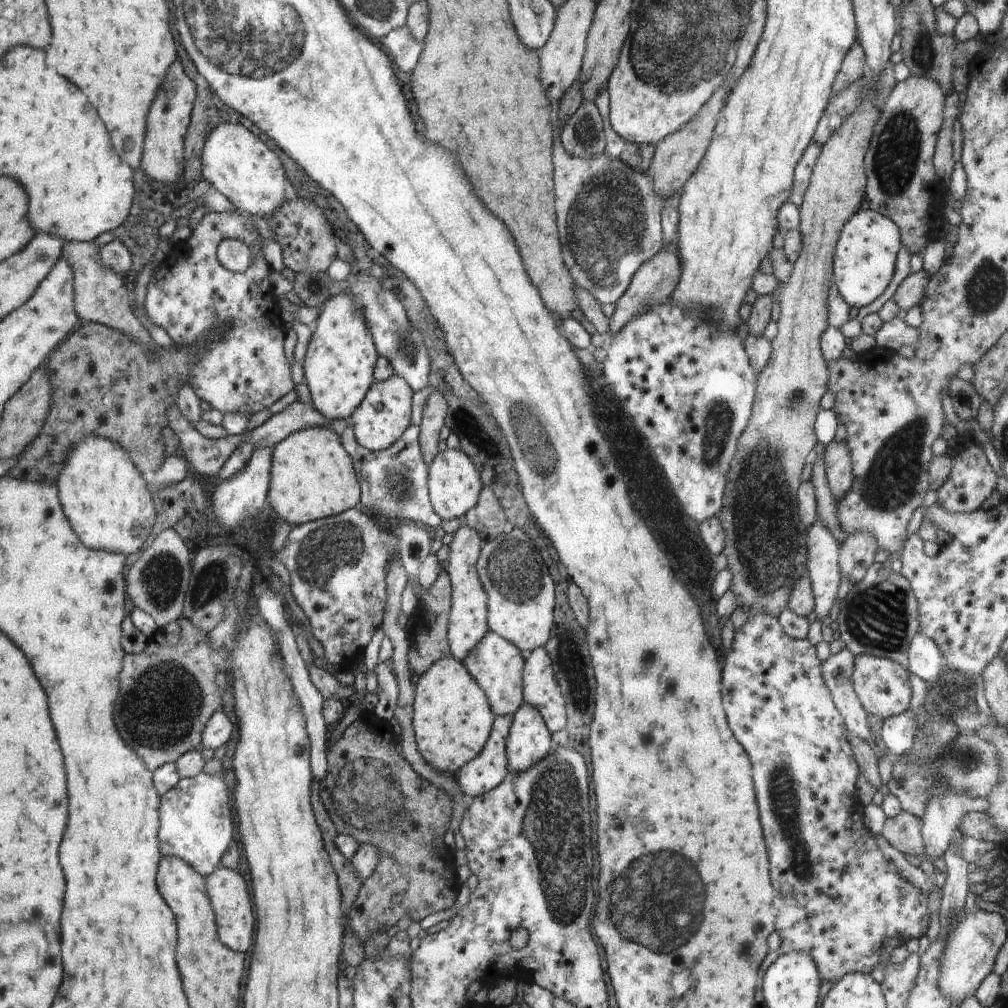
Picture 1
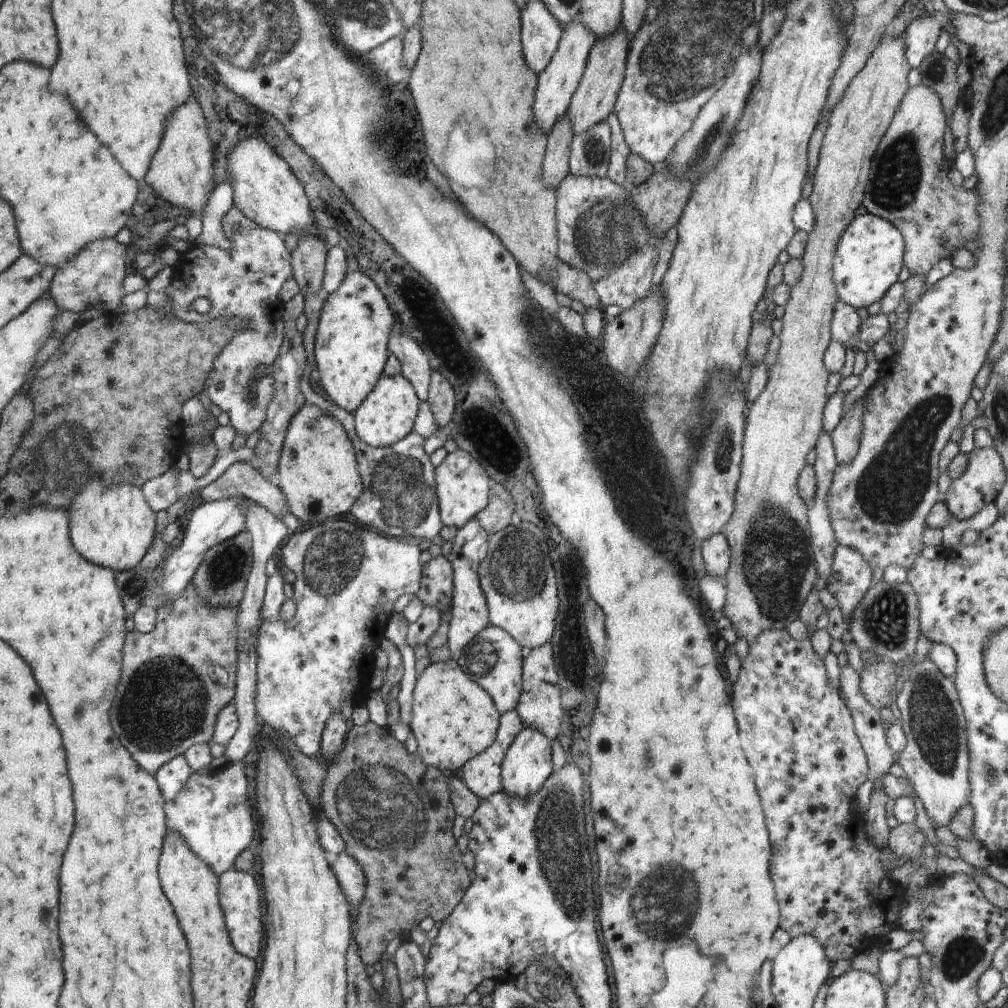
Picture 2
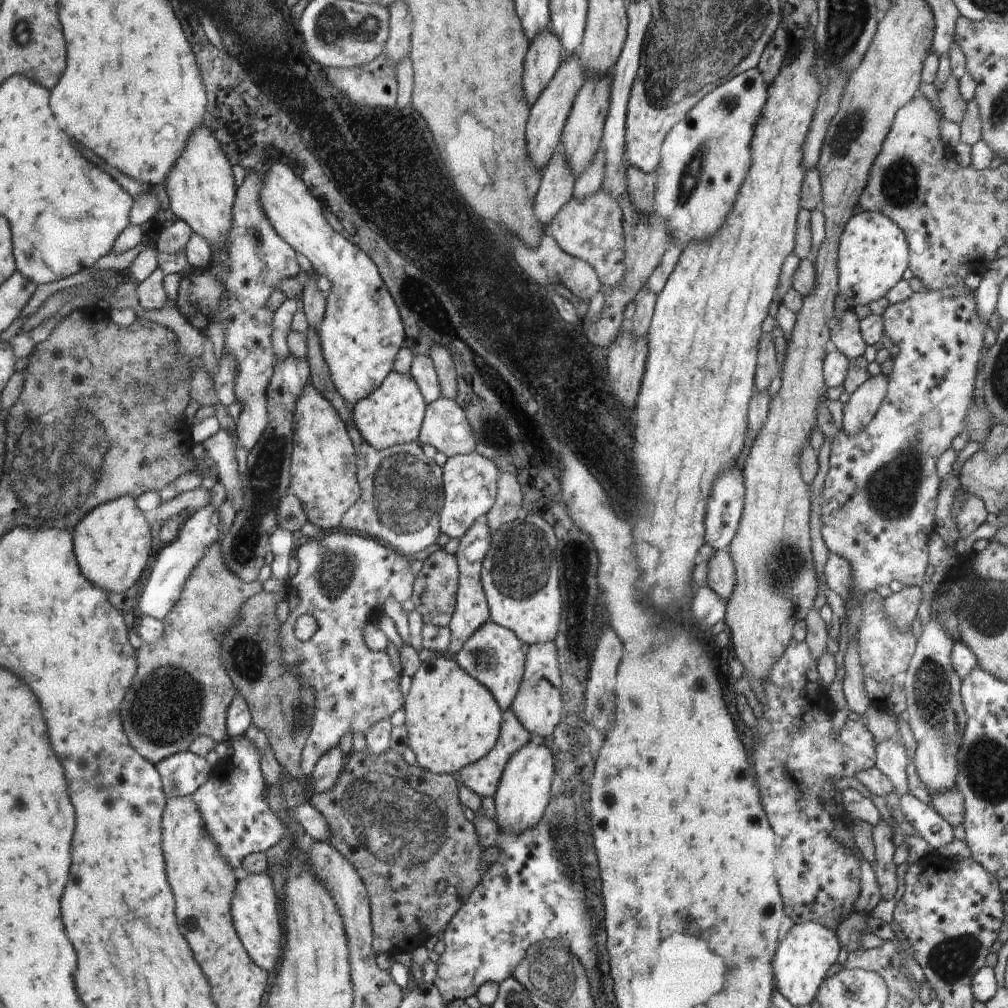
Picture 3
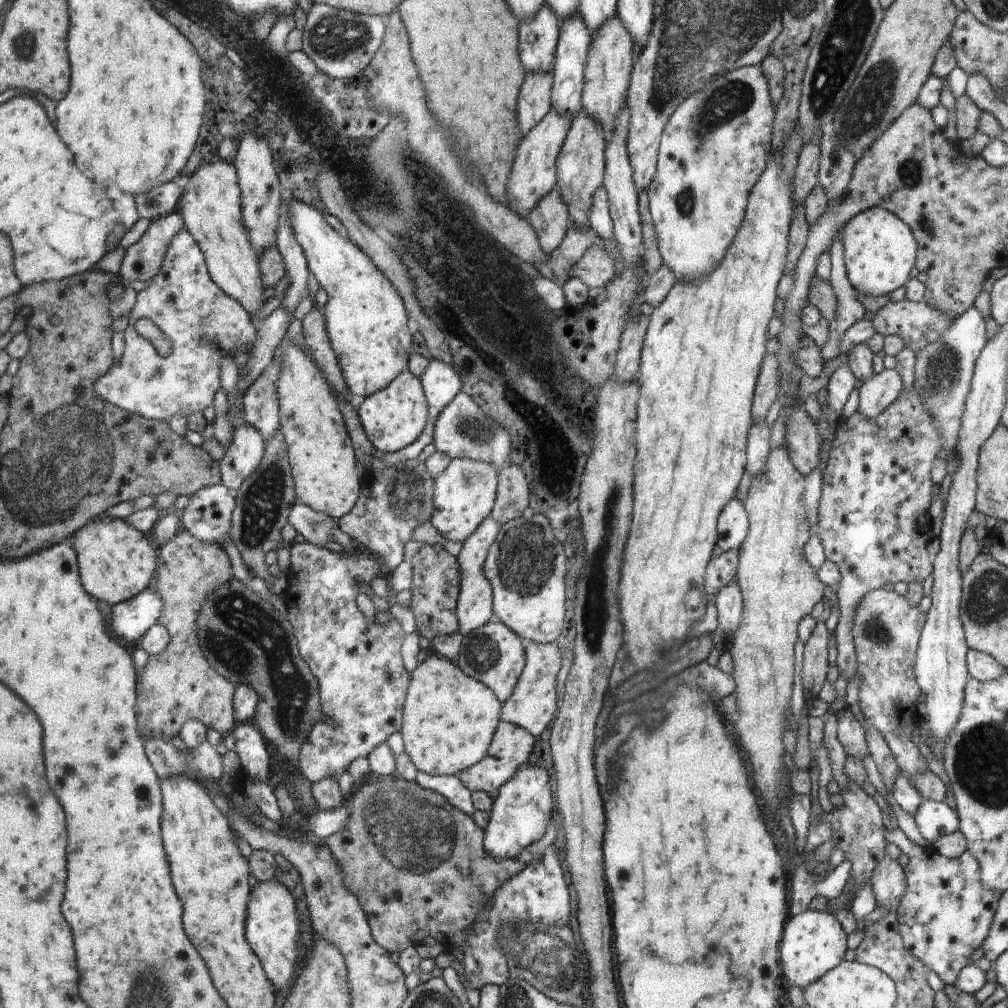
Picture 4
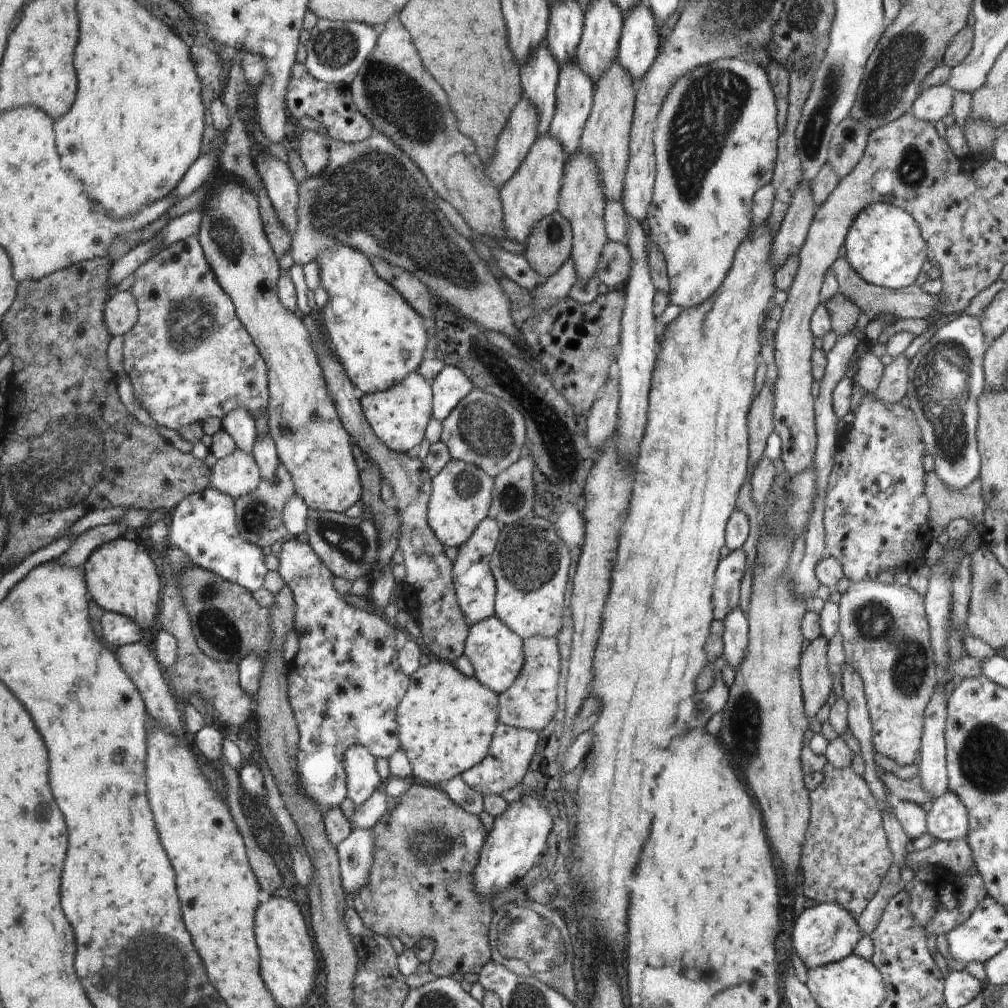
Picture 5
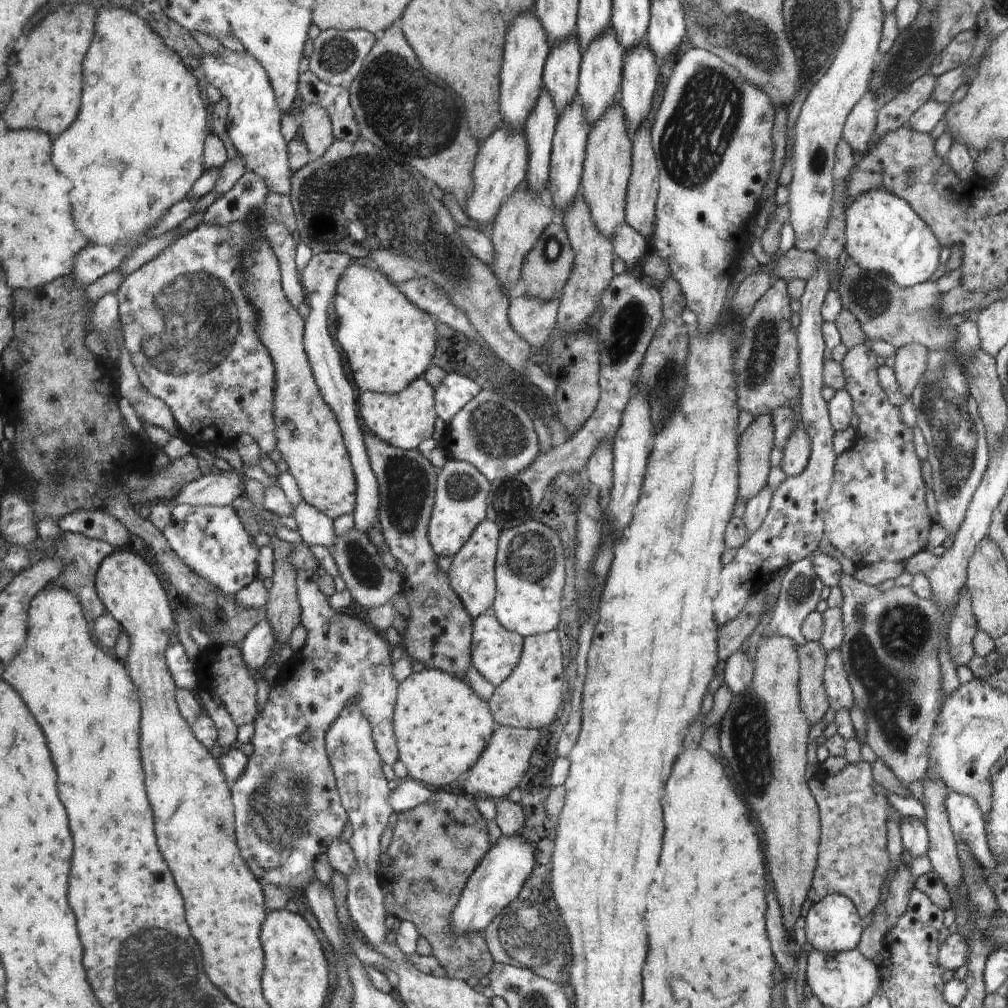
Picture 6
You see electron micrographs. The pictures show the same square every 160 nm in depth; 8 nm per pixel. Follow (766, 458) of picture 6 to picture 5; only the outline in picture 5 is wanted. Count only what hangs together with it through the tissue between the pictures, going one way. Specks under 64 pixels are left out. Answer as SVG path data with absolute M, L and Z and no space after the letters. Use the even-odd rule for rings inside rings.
M765 380L761 390L756 395L755 402L751 408L750 427L751 435L751 466L753 467L758 459L764 455L766 439L773 431L773 408L775 400L773 389L768 380Z

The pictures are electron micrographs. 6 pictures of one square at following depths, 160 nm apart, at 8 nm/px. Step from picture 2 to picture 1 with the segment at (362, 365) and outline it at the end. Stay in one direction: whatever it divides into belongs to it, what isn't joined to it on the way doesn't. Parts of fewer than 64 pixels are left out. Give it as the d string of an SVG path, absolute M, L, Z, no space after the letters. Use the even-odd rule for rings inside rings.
M348 292L331 296L320 310L304 356L304 381L314 409L326 419L349 420L363 403L375 381L379 352L356 298Z

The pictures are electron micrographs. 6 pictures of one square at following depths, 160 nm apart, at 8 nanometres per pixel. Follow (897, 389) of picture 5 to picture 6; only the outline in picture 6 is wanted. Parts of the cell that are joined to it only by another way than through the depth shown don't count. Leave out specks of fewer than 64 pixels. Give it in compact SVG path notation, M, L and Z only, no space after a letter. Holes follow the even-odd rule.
M918 343L901 346L895 352L893 369L905 399L910 398L926 370L927 352L928 349Z

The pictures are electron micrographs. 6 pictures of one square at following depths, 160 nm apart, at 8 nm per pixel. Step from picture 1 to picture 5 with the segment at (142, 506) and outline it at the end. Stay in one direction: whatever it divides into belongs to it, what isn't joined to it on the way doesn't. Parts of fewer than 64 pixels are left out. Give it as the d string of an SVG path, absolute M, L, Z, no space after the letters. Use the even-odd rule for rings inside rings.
M122 538L104 543L85 564L87 583L97 604L106 611L128 615L144 628L150 643L152 626L162 610L162 578L154 558L134 540Z

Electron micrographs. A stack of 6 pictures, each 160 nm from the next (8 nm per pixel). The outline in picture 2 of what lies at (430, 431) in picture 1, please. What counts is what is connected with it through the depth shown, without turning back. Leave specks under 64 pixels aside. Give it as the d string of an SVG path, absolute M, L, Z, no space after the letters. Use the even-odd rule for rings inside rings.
M432 371L431 394L426 400L439 427L450 425L457 406L455 391L442 372Z

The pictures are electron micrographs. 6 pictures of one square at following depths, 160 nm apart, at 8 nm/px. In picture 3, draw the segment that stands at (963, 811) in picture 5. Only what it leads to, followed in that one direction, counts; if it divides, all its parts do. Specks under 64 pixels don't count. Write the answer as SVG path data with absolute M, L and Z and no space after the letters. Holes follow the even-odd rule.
M912 793L899 796L900 810L918 834L938 853L938 850L948 846L954 839L950 823L936 812L936 809Z

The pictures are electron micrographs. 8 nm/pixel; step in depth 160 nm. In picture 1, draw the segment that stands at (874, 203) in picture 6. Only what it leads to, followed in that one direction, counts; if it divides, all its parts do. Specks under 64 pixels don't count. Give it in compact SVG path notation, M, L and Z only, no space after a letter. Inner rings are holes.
M860 209L844 226L835 250L833 282L851 308L868 306L888 288L894 274L896 254L903 244L900 242L901 233L890 218L872 209Z

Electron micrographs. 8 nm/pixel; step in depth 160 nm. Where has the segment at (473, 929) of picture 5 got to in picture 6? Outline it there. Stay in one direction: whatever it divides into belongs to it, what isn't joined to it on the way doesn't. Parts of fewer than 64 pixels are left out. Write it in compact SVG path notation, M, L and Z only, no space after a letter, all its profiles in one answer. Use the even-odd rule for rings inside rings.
M453 789L433 791L434 800L423 802L393 817L392 841L386 852L379 854L377 870L380 890L384 895L386 914L398 918L401 922L411 921L414 924L419 936L426 938L431 944L432 955L445 970L448 978L466 982L470 976L477 979L486 976L494 968L495 963L520 965L516 959L508 956L508 949L498 939L498 928L506 930L507 926L519 924L516 919L516 911L530 906L530 900L528 902L520 899L516 902L512 901L512 906L508 906L508 910L504 910L504 914L500 913L496 916L484 934L455 933L453 931L451 914L454 913L455 906L459 904L459 898L466 888L467 881L478 868L484 856L488 854L491 844L487 833L487 820L484 820L480 814L476 806L477 802L471 795Z

